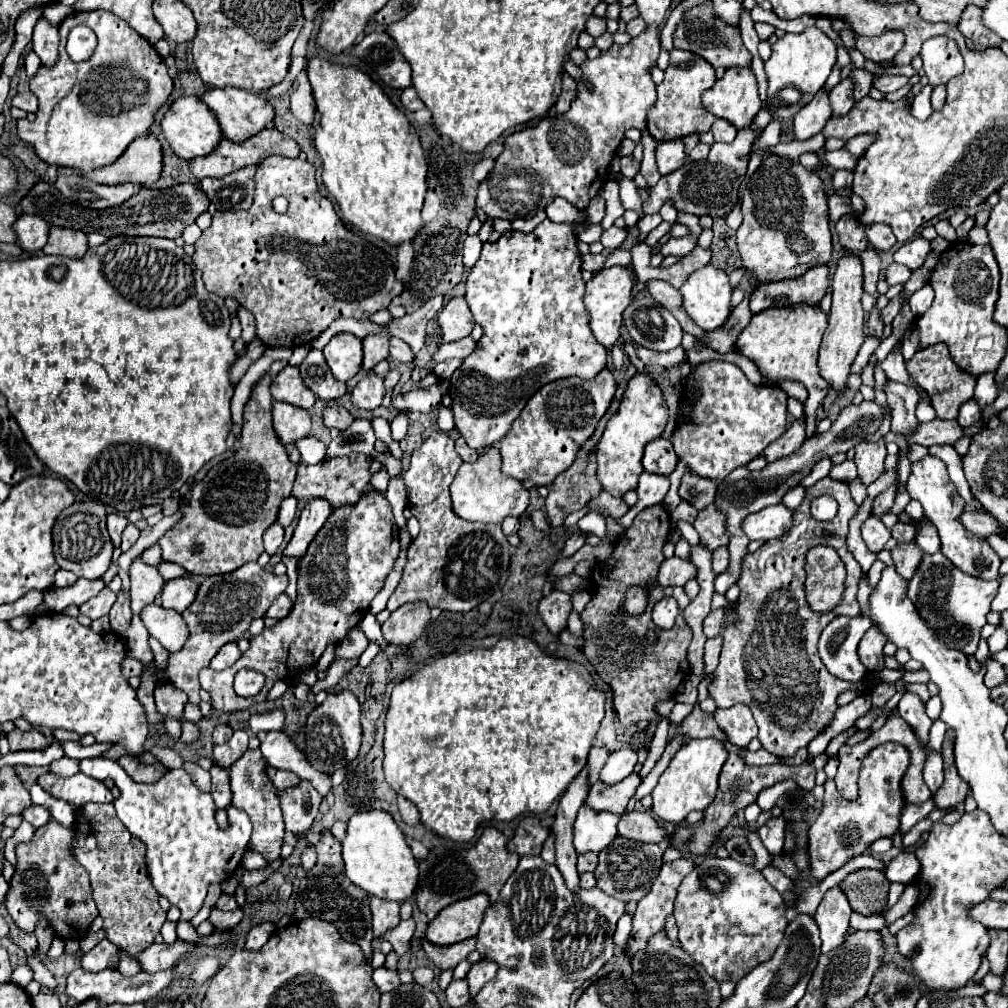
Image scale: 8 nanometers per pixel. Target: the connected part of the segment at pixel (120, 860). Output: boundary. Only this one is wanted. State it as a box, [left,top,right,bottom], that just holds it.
[75,804,167,958]

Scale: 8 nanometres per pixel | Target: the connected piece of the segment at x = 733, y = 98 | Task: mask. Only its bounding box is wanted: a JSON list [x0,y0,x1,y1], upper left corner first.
[703,66,761,130]

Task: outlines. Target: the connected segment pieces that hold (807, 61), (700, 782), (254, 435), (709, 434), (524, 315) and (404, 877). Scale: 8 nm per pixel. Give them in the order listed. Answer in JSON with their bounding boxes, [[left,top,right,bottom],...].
[[763,26,837,122],[651,738,727,824],[157,376,297,574],[671,360,787,480],[449,218,607,448],[341,810,417,900]]

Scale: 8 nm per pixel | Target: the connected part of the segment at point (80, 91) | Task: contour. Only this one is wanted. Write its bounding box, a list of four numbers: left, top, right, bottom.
[17,10,173,172]

